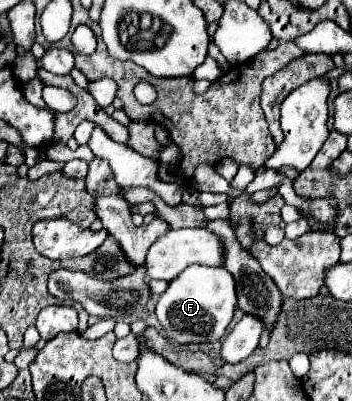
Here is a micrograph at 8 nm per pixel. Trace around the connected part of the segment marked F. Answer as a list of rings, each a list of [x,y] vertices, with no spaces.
[[[188,266],[180,276],[176,276],[176,280],[168,284],[168,290],[160,296],[156,304],[156,316],[162,322],[166,336],[178,344],[202,344],[224,338],[234,310],[234,278],[226,268],[212,266]]]

